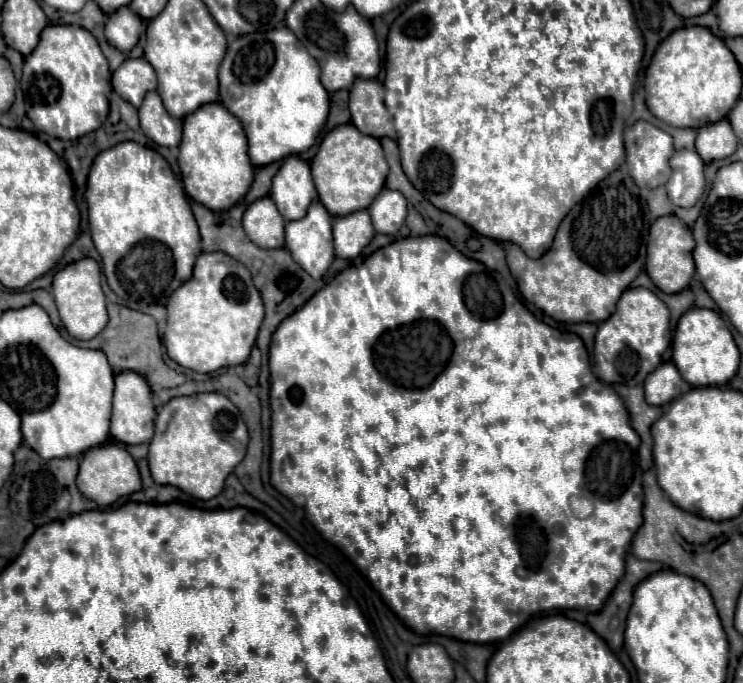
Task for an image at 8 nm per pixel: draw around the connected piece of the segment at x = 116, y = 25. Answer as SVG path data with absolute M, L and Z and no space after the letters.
M120 7L112 15L108 15L106 21L106 39L112 47L116 47L122 53L130 53L132 47L138 43L142 29L142 19L128 7Z

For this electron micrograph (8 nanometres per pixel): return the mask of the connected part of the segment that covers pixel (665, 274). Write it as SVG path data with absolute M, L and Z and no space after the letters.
M664 215L650 227L646 273L650 275L652 283L660 291L680 293L690 285L690 279L694 275L694 259L692 259L694 247L696 247L696 243L694 243L692 231L676 215Z

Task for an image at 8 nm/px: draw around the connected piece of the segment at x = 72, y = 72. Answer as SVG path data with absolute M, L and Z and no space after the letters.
M48 25L32 55L24 61L22 91L26 113L38 131L58 139L78 139L96 131L109 113L111 72L100 45L78 25Z

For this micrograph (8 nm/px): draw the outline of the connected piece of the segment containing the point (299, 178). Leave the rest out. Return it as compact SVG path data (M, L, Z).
M296 155L288 157L272 181L270 197L286 221L302 219L310 203L318 197L310 165Z

